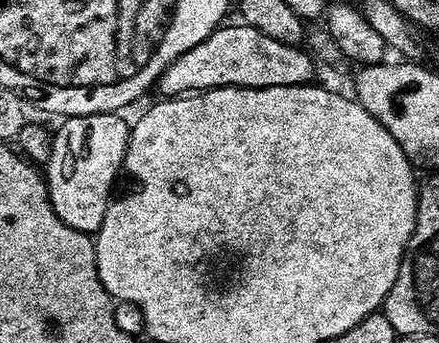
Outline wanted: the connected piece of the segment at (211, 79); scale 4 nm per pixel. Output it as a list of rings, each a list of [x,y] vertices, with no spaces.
[[[236,22],[232,28],[216,28],[205,42],[186,48],[157,81],[157,88],[164,97],[207,92],[211,88],[268,88],[269,86],[293,86],[306,84],[317,70],[310,53],[302,47],[285,45],[275,38],[266,37],[261,31],[244,22]]]

